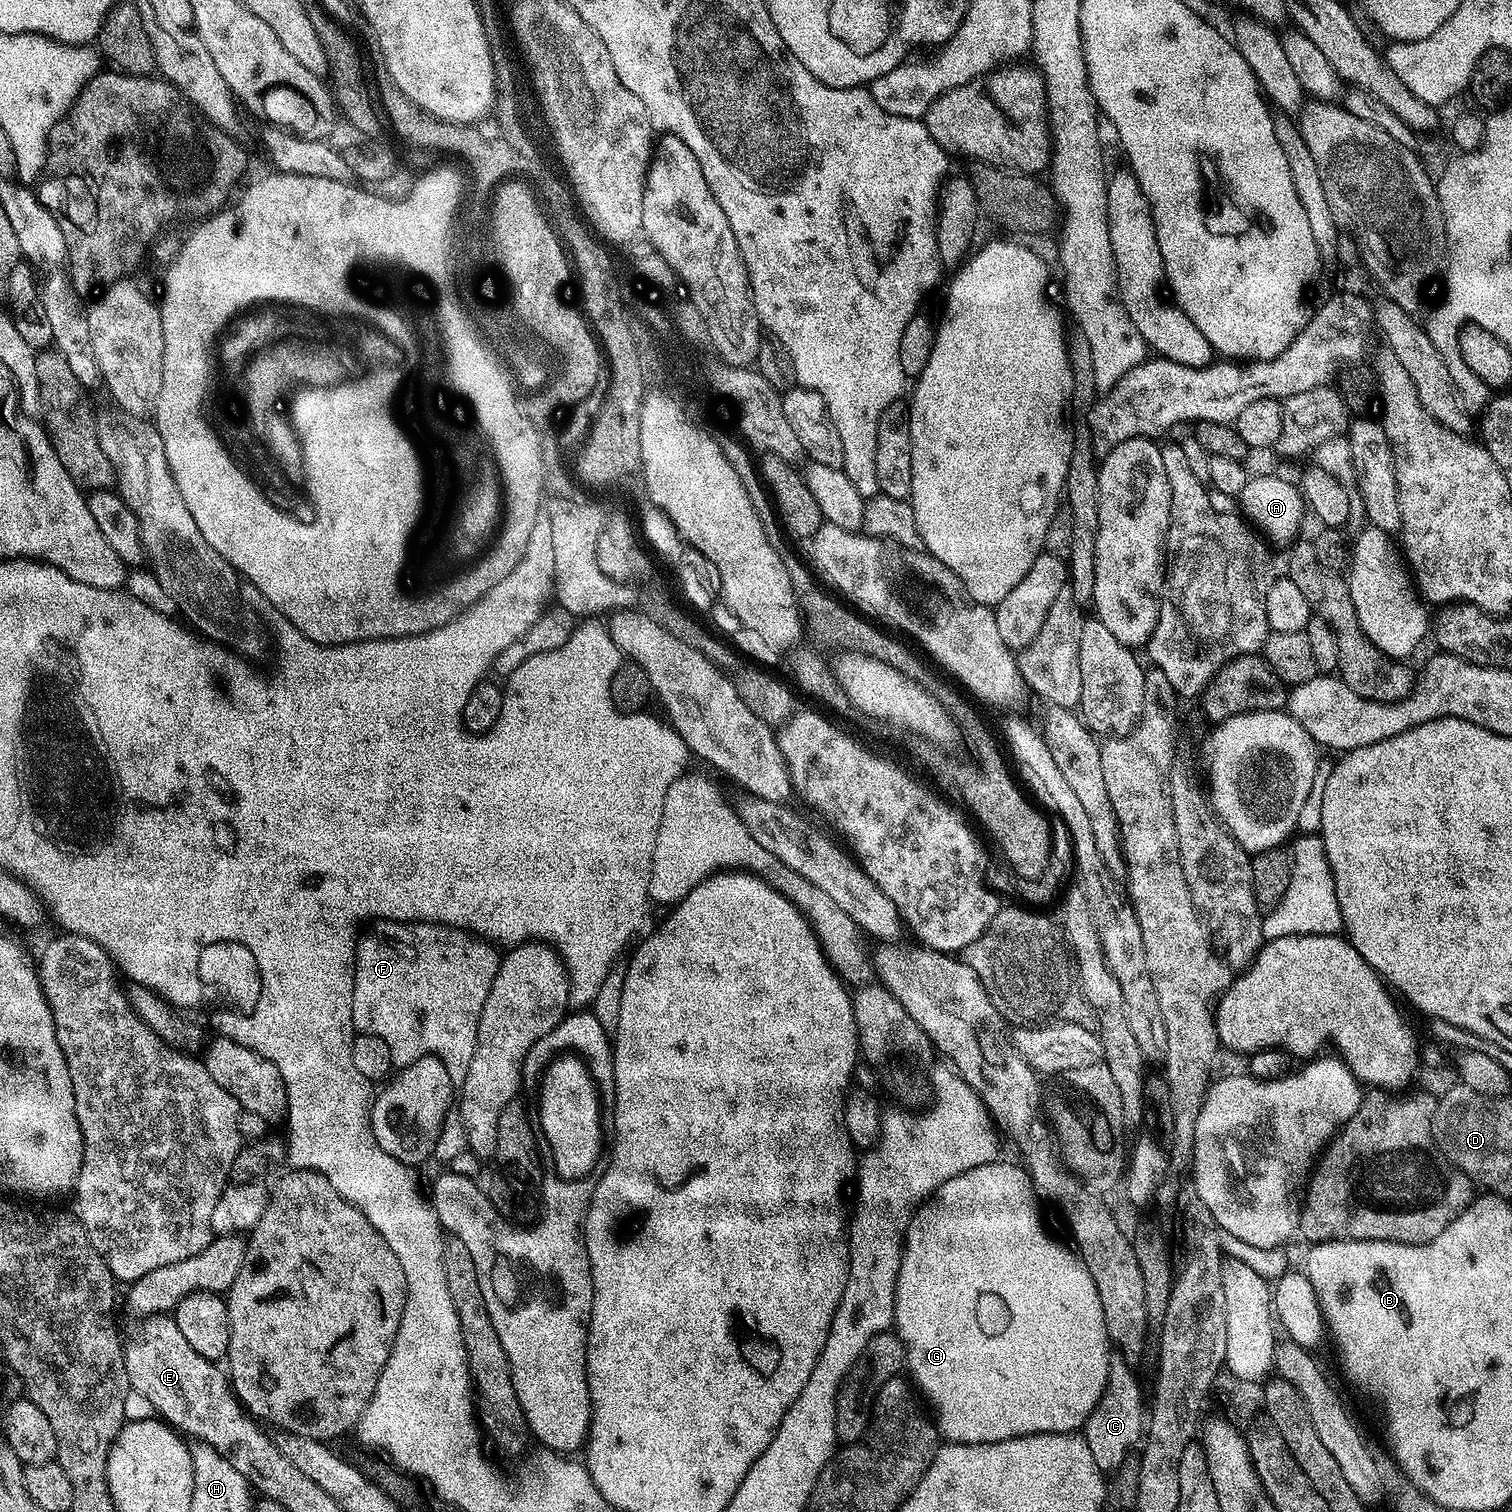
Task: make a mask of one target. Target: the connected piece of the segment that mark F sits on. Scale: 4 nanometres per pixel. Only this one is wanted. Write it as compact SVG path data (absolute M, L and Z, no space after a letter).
M377 920L369 928L372 929L356 941L356 959L352 965L353 1029L382 1038L390 1046L393 1065L403 1066L424 1056L437 1056L446 1066L453 1085L463 1084L466 1070L470 1070L470 1058L474 1058L482 1006L486 1006L494 974L500 969L501 953L487 940L444 924Z

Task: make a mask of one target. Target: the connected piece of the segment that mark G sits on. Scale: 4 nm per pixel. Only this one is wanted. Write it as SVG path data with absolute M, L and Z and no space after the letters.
M1000 1163L983 1164L958 1174L958 1178L950 1178L950 1182L942 1182L942 1186L938 1186L938 1190L913 1214L904 1232L904 1251L900 1253L892 1315L894 1331L904 1344L906 1368L912 1371L914 1384L916 1379L919 1395L926 1404L928 1399L929 1409L932 1407L936 1411L934 1423L941 1437L953 1444L989 1444L1043 1432L1076 1432L1083 1429L1088 1415L1094 1406L1098 1406L1098 1398L1102 1398L1102 1390L1108 1381L1110 1341L1102 1318L1102 1302L1098 1302L1098 1290L1094 1290L1094 1278L1090 1278L1086 1266L1067 1243L1059 1244L1044 1229L1040 1221L1041 1205L1027 1171L1019 1163Z

